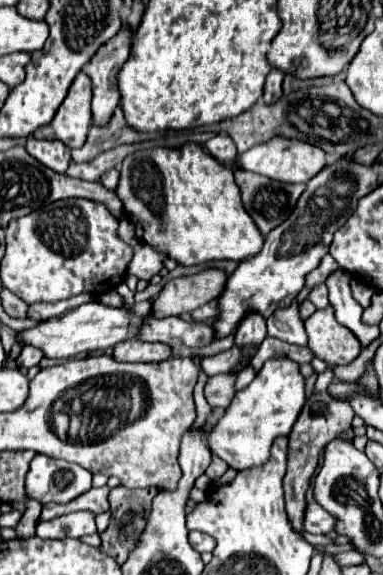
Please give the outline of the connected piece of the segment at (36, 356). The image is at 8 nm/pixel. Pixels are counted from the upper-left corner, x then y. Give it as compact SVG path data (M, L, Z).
M24 347L24 349L22 349L22 353L18 355L18 359L16 359L16 361L18 361L18 365L20 365L20 367L26 367L26 369L30 369L30 367L38 365L42 357L44 357L44 355L42 355L38 349Z

